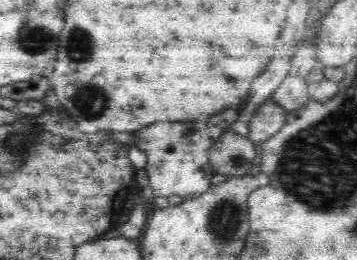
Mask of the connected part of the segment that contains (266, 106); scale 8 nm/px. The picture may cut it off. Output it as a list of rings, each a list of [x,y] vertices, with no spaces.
[[[272,99],[266,100],[248,123],[249,134],[246,138],[256,145],[270,140],[275,133],[282,130],[282,126],[287,120],[287,114],[287,111],[281,108],[277,102]]]

